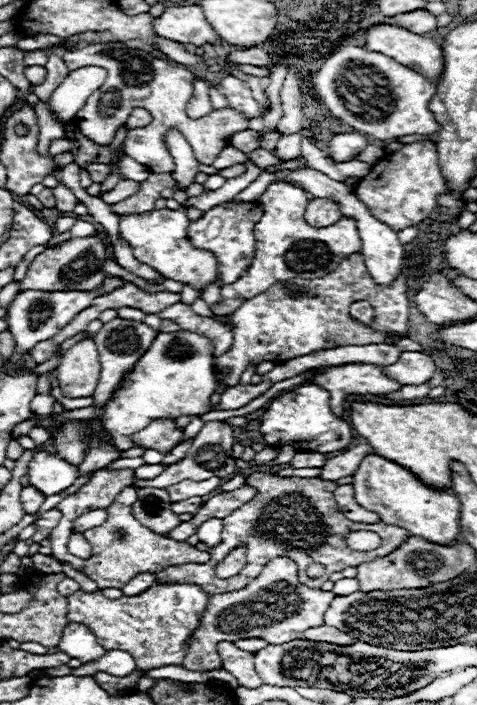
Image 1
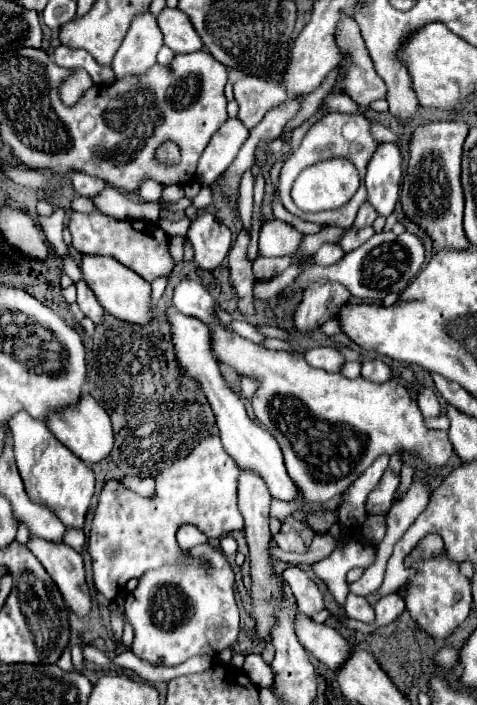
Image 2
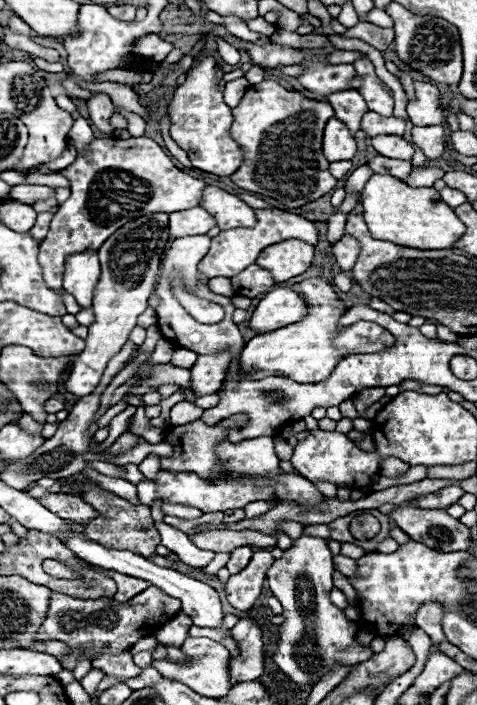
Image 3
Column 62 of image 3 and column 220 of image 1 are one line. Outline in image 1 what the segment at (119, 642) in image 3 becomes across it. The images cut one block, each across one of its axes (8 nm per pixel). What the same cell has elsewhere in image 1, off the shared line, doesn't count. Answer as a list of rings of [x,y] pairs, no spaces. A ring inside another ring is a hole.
[[[278,556],[270,560],[262,574],[256,576],[246,588],[216,594],[208,600],[208,608],[200,620],[200,626],[192,632],[192,640],[188,640],[188,656],[184,658],[182,668],[206,672],[222,668],[222,658],[216,650],[218,642],[236,642],[246,636],[260,636],[268,644],[284,644],[290,640],[302,638],[304,630],[316,628],[324,624],[324,614],[334,600],[332,592],[324,592],[320,588],[308,588],[298,582],[296,562]]]

